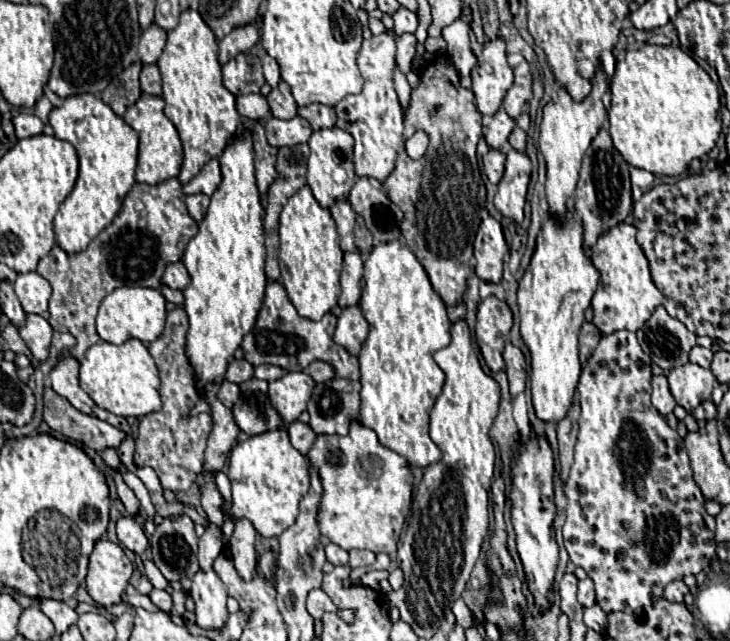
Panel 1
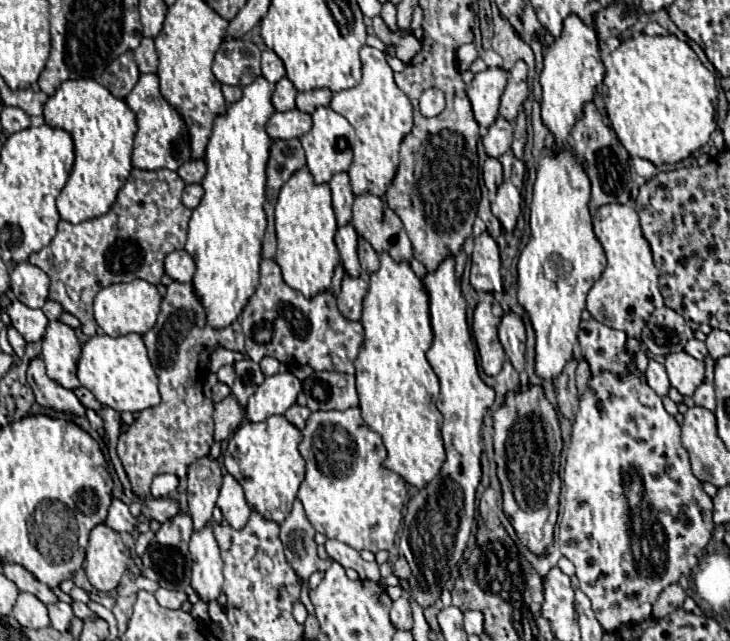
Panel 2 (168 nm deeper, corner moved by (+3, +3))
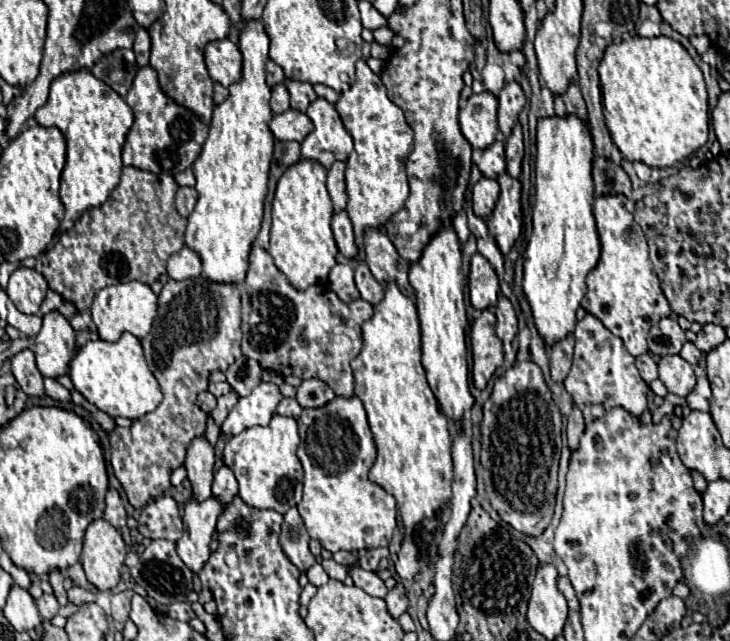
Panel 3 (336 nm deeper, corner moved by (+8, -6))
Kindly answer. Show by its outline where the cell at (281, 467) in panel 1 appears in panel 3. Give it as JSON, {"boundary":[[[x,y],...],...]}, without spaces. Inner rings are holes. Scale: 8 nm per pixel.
{"boundary":[[[273,415],[267,427],[249,427],[227,441],[223,463],[233,469],[239,481],[239,497],[249,507],[273,509],[281,515],[295,507],[295,499],[301,499],[303,489],[303,467],[295,455],[297,447],[297,421],[281,415]]]}

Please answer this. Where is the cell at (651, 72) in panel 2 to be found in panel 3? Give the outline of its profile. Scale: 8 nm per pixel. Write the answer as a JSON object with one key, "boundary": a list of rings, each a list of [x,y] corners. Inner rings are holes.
{"boundary":[[[663,35],[653,39],[635,37],[621,43],[613,43],[605,49],[605,57],[601,59],[599,79],[607,129],[613,137],[613,143],[627,161],[641,161],[657,169],[673,167],[675,163],[687,159],[707,143],[709,105],[703,73],[681,43]]]}

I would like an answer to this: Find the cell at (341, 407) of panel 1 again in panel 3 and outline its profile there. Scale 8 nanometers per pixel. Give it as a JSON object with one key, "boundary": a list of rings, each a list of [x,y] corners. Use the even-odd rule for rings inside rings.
{"boundary":[[[307,379],[297,387],[295,399],[303,409],[317,409],[317,407],[323,407],[329,401],[333,401],[335,393],[333,393],[333,389],[329,389],[329,385],[325,385],[325,381]]]}

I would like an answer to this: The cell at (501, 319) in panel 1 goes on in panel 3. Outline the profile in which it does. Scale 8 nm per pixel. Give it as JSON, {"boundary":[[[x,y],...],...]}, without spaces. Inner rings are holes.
{"boundary":[[[485,309],[475,319],[470,331],[473,349],[473,383],[485,389],[493,373],[503,365],[503,345],[495,335],[495,315]]]}

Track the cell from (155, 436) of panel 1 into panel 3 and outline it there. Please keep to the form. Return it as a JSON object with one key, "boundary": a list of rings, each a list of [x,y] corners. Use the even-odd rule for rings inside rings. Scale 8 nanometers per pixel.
{"boundary":[[[195,277],[187,281],[169,279],[159,293],[159,311],[153,329],[141,339],[147,365],[159,381],[163,401],[153,413],[133,421],[131,427],[115,427],[111,433],[111,467],[129,503],[141,509],[149,499],[161,497],[169,489],[171,473],[185,463],[185,453],[193,437],[205,437],[207,413],[195,403],[197,389],[207,387],[211,371],[227,371],[235,361],[231,335],[237,319],[237,345],[241,339],[241,307],[235,285],[223,285]]]}

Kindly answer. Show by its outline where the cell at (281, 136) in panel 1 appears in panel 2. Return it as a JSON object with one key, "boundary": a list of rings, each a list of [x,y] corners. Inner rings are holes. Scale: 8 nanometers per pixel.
{"boundary":[[[288,110],[288,112],[274,112],[268,120],[268,136],[272,140],[290,140],[300,138],[312,128],[312,116],[300,110]]]}

